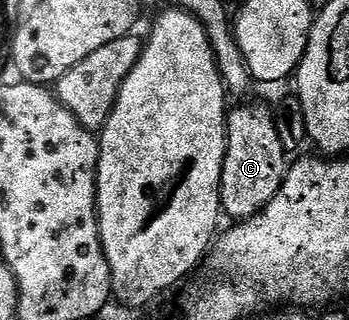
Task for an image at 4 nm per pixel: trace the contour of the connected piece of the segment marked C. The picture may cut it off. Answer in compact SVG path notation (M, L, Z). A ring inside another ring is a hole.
M239 106L227 116L227 151L221 168L219 204L231 220L246 220L257 216L271 203L273 196L287 179L289 156L277 140L275 115L263 106Z

